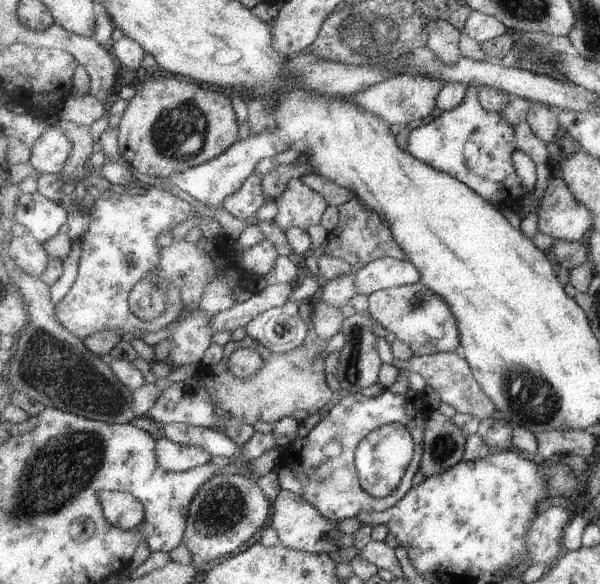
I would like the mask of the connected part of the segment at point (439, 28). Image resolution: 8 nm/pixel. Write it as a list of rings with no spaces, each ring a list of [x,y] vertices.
[[[429,20],[427,32],[430,32],[431,38],[428,44],[428,52],[439,56],[441,62],[457,64],[461,60],[461,50],[459,50],[459,40],[463,29],[455,21]]]

